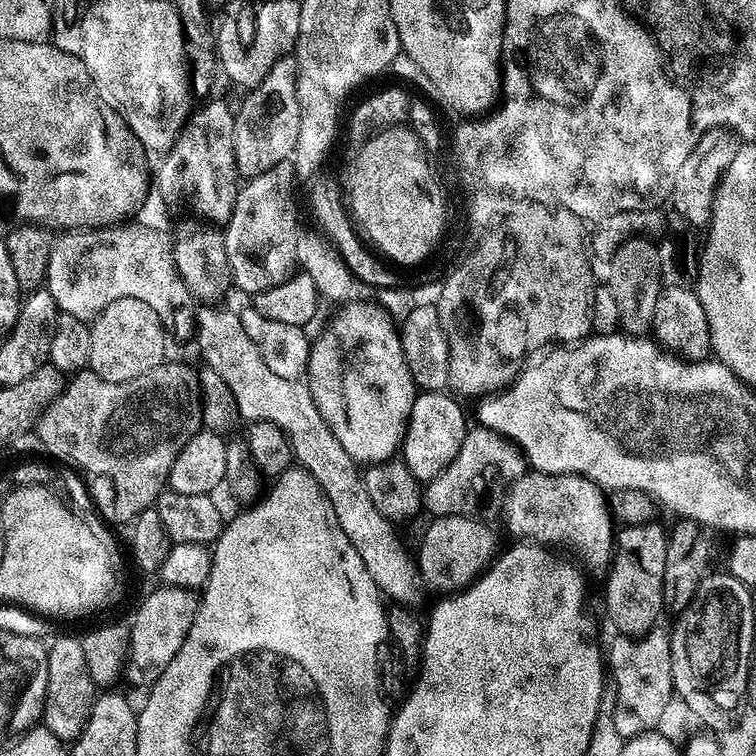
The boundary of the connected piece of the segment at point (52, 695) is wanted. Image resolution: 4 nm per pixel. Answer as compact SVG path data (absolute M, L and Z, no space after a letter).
M60 636L53 644L47 645L46 658L46 698L44 699L43 727L50 730L58 739L74 742L82 734L86 722L90 718L90 710L98 695L98 686L90 678L90 670L86 670L86 654L82 651L82 639L77 636Z

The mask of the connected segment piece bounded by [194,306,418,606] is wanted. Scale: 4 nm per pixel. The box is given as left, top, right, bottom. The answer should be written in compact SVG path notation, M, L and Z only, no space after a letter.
M220 306L200 307L194 312L195 343L200 343L203 363L213 368L218 378L222 378L222 382L230 388L239 419L244 422L265 420L284 432L295 463L309 472L314 482L318 482L322 494L334 510L337 528L346 530L346 538L350 538L362 562L366 562L366 570L370 570L370 578L374 578L381 593L385 597L396 598L399 605L411 605L411 600L416 596L416 580L418 584L417 567L408 562L404 544L396 533L397 525L387 520L378 506L374 506L370 493L366 491L358 461L350 458L342 442L338 442L330 430L326 418L322 418L307 383L303 379L278 378L278 374L266 366L262 354L258 354L258 346L250 342L242 327L239 311L216 308Z

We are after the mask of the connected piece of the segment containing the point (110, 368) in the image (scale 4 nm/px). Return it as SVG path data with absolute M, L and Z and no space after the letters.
M118 298L118 302L110 302L110 306L106 306L106 310L102 310L102 314L98 314L96 319L91 321L88 368L98 374L100 380L130 382L138 378L138 374L146 374L146 370L154 370L159 364L165 363L164 335L164 321L158 318L154 310L150 310L150 306L146 306L146 302L138 302L138 298Z

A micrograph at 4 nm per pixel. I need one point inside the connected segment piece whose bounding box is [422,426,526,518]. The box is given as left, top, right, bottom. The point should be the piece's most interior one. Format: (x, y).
(462, 489)

